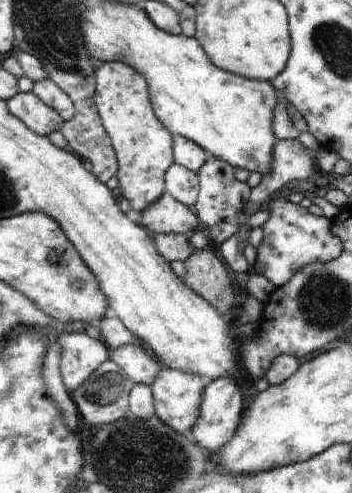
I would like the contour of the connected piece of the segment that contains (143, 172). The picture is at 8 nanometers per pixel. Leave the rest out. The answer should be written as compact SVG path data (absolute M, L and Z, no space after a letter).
M105 61L97 71L96 101L100 117L112 139L118 160L118 184L138 215L159 201L167 189L167 170L173 165L171 131L156 116L144 75L127 63Z

